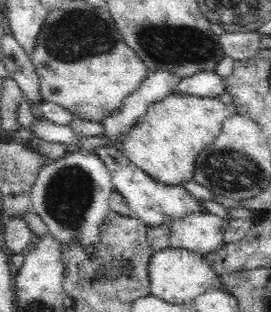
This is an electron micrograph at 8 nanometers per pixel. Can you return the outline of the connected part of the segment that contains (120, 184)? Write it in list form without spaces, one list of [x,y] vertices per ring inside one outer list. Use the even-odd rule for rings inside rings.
[[[115,146],[96,147],[92,152],[105,162],[113,178],[114,192],[125,198],[135,217],[145,222],[148,227],[169,226],[173,218],[181,219],[190,212],[205,212],[201,200],[191,195],[184,187],[170,187],[168,184],[158,183],[152,176],[145,174],[141,168],[133,165],[123,151]]]

